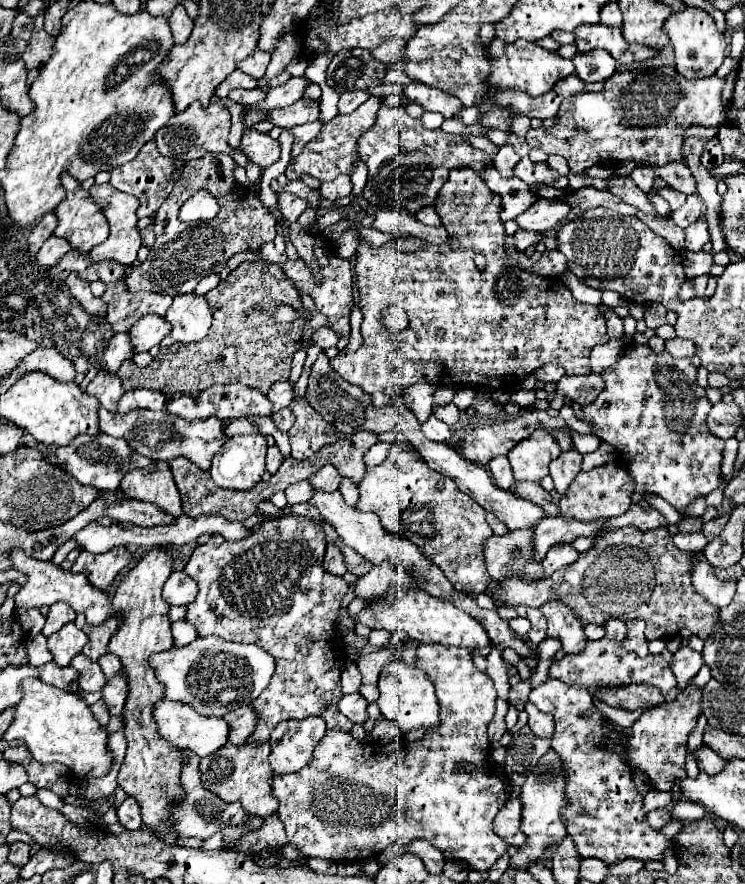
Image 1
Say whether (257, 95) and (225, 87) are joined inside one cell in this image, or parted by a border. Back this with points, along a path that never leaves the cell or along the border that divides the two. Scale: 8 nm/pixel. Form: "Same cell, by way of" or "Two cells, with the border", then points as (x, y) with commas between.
Two cells, with the border (228, 99), (228, 95), (229, 92), (231, 92), (231, 90), (252, 90), (259, 87)

